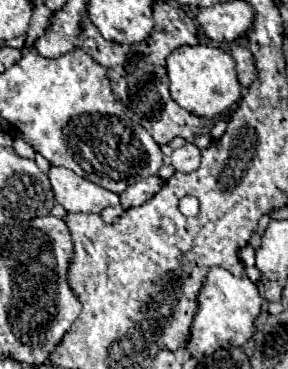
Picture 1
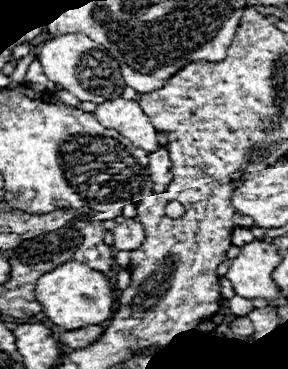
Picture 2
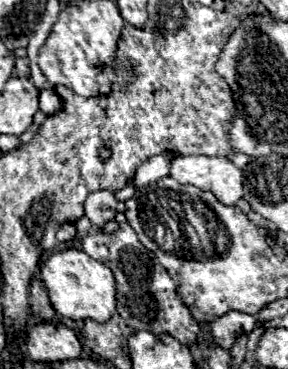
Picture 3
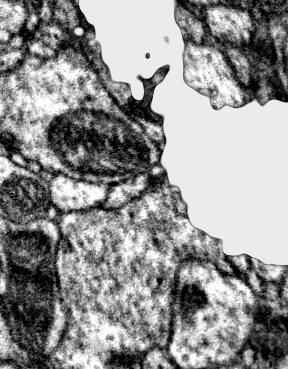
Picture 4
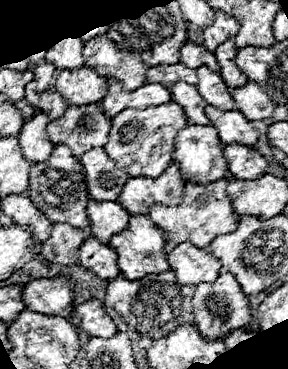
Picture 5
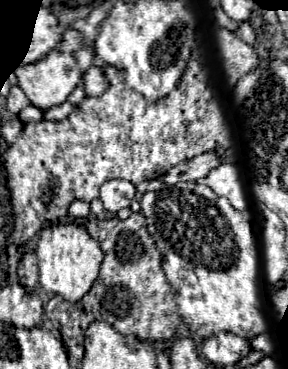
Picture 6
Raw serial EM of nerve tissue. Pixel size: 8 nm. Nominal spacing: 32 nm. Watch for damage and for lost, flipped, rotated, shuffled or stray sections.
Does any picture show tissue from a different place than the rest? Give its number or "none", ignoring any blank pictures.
5

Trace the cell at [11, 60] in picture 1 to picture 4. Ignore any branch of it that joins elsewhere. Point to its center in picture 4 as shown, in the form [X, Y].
[8, 60]

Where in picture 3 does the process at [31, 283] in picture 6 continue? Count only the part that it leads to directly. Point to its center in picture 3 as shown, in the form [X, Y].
[39, 303]

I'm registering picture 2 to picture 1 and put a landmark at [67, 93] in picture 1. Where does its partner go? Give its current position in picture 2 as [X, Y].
[39, 169]

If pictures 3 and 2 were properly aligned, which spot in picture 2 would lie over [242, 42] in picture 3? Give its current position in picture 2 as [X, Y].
[226, 18]

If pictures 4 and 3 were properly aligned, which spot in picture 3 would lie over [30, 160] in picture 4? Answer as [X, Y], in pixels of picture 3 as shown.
[256, 221]

